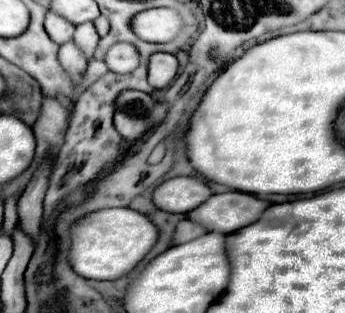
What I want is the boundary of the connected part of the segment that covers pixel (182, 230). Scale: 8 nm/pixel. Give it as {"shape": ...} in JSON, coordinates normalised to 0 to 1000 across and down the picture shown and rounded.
{"shape":[[[528,700],[510,725],[510,751],[504,751],[504,776],[522,783],[522,776],[545,776],[568,757],[586,757],[597,744],[597,725],[586,725],[580,712],[568,706],[551,706],[551,700]]]}

